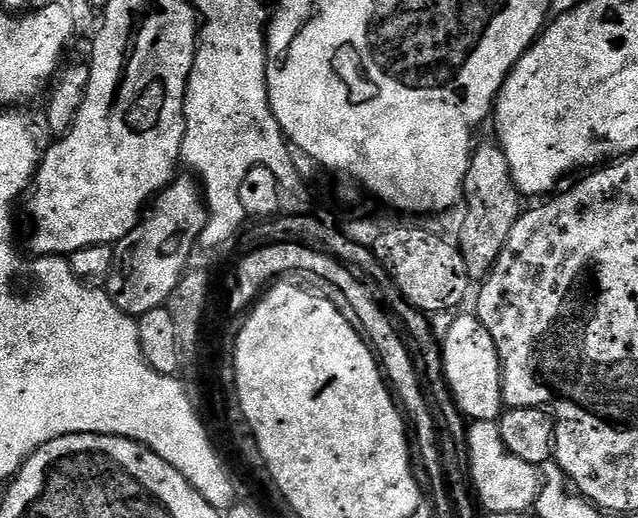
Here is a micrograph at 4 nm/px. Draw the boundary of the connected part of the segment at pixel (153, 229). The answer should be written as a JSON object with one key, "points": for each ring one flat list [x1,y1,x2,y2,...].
{"points":[[177,177,161,190,138,225,121,242,115,243,106,290,114,304,130,315,139,316,165,305,197,249,208,212,201,187,188,178]]}

